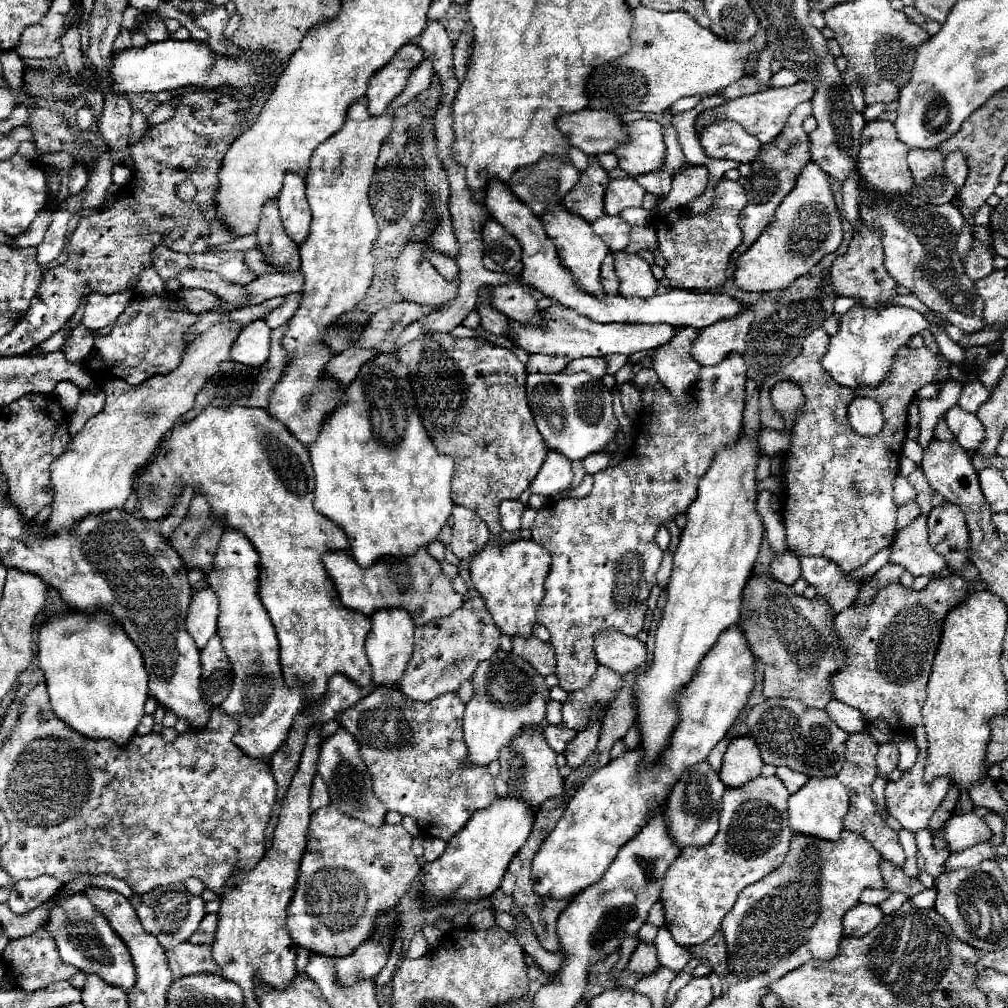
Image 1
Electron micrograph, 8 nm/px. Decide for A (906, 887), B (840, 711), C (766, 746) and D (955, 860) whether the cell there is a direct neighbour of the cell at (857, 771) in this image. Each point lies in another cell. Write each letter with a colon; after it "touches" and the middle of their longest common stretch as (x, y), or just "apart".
A: touches (892, 863)
B: touches (858, 732)
C: touches (844, 755)
D: apart

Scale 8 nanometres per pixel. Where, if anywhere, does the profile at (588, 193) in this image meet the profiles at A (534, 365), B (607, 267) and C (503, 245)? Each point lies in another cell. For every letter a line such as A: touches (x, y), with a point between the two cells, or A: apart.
A: apart
B: apart
C: apart

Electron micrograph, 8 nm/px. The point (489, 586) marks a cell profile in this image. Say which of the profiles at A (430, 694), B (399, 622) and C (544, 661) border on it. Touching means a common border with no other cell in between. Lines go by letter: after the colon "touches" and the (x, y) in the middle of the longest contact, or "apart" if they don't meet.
A: touches (490, 614)
B: apart
C: touches (522, 637)

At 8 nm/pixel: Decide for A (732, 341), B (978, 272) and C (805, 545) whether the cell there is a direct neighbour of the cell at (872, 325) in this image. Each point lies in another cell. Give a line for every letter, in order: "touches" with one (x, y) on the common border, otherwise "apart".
A: apart
B: apart
C: touches (860, 386)

